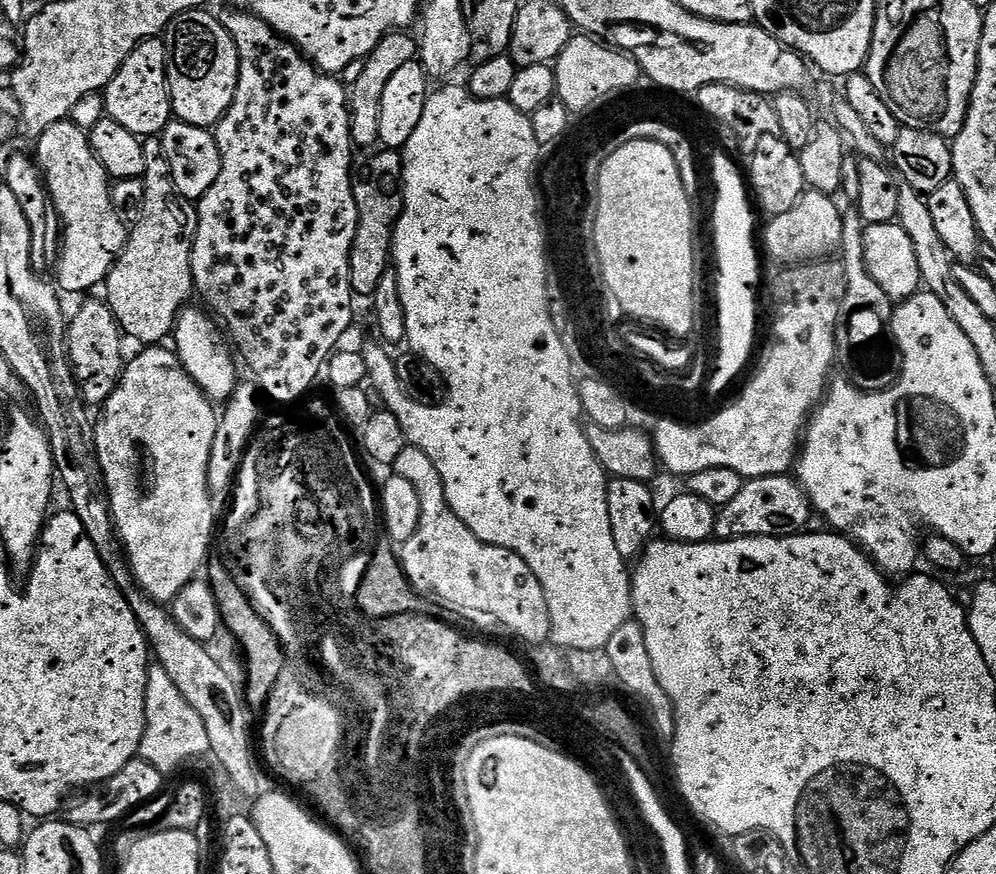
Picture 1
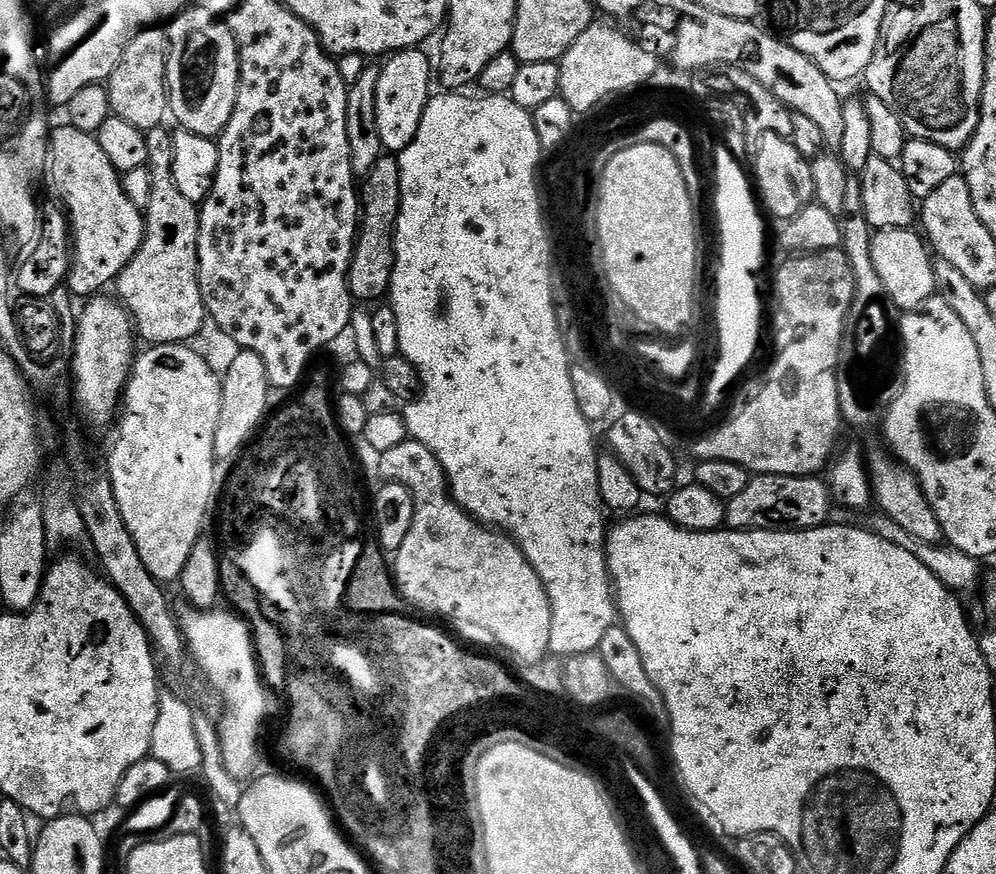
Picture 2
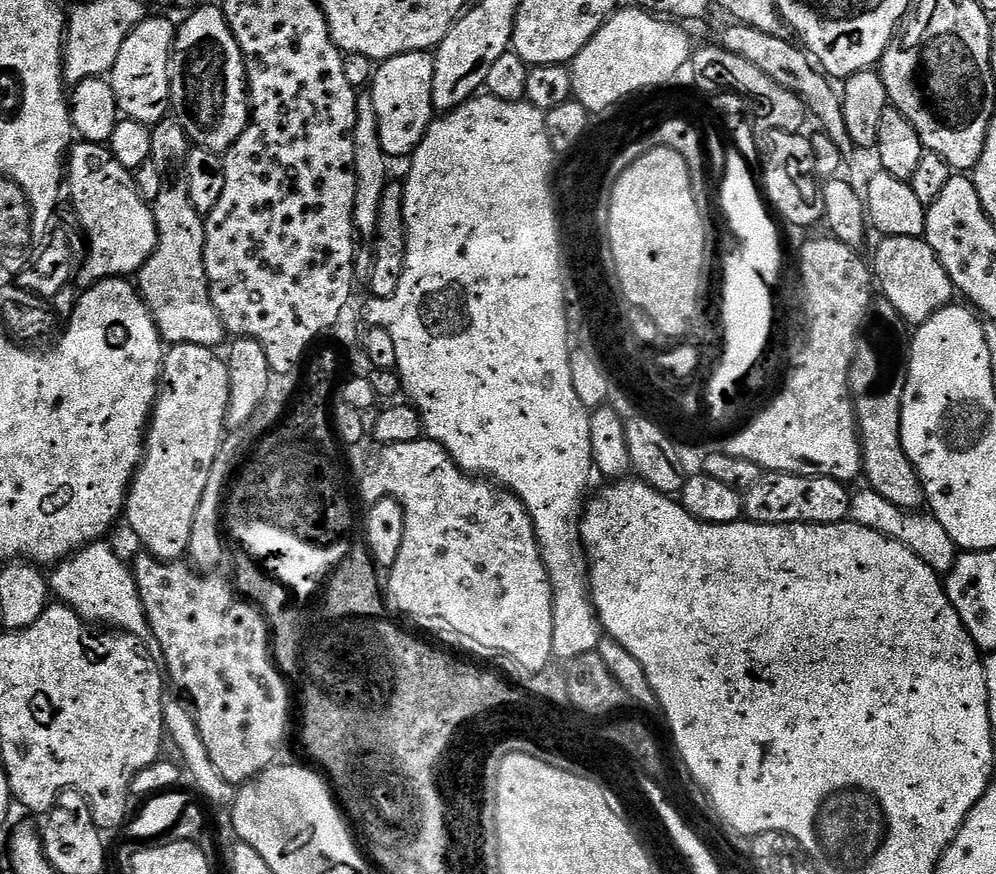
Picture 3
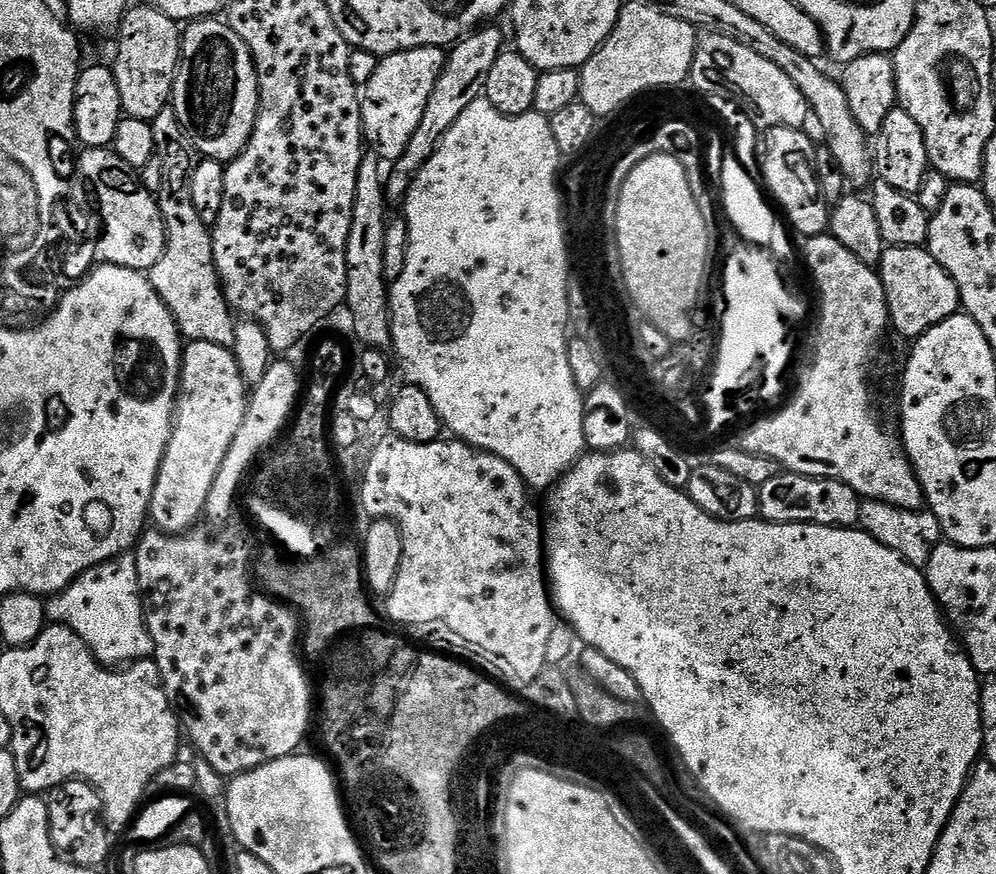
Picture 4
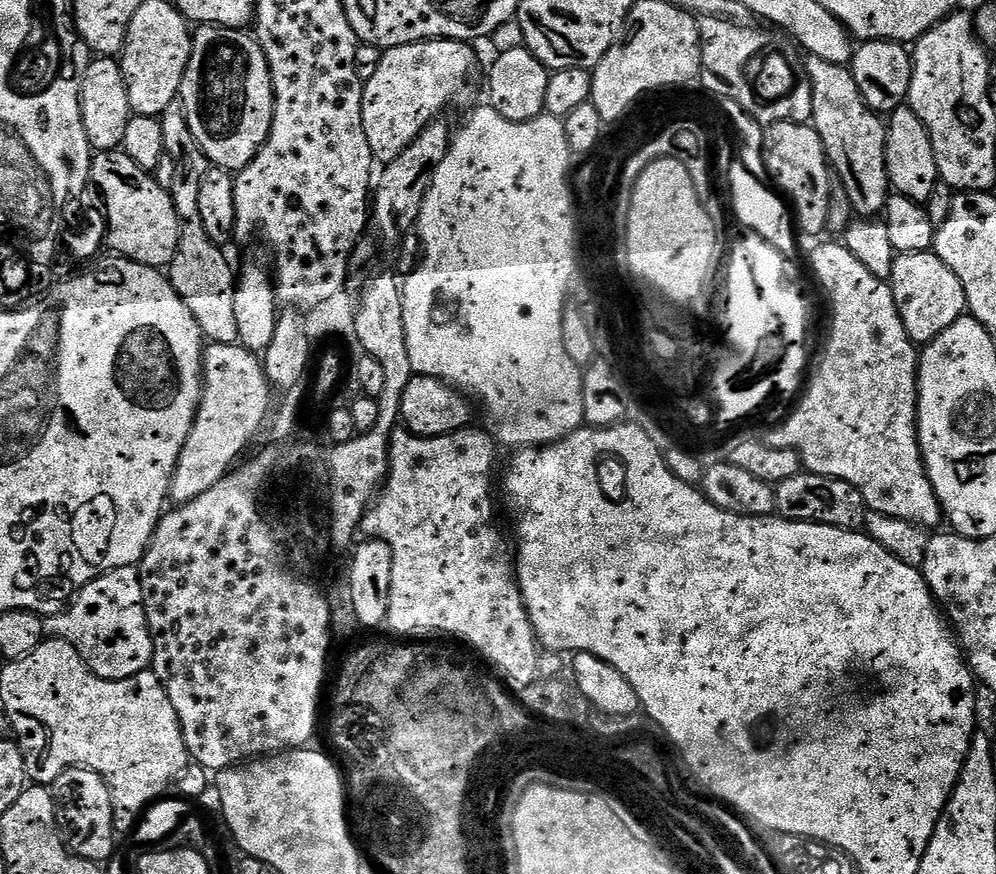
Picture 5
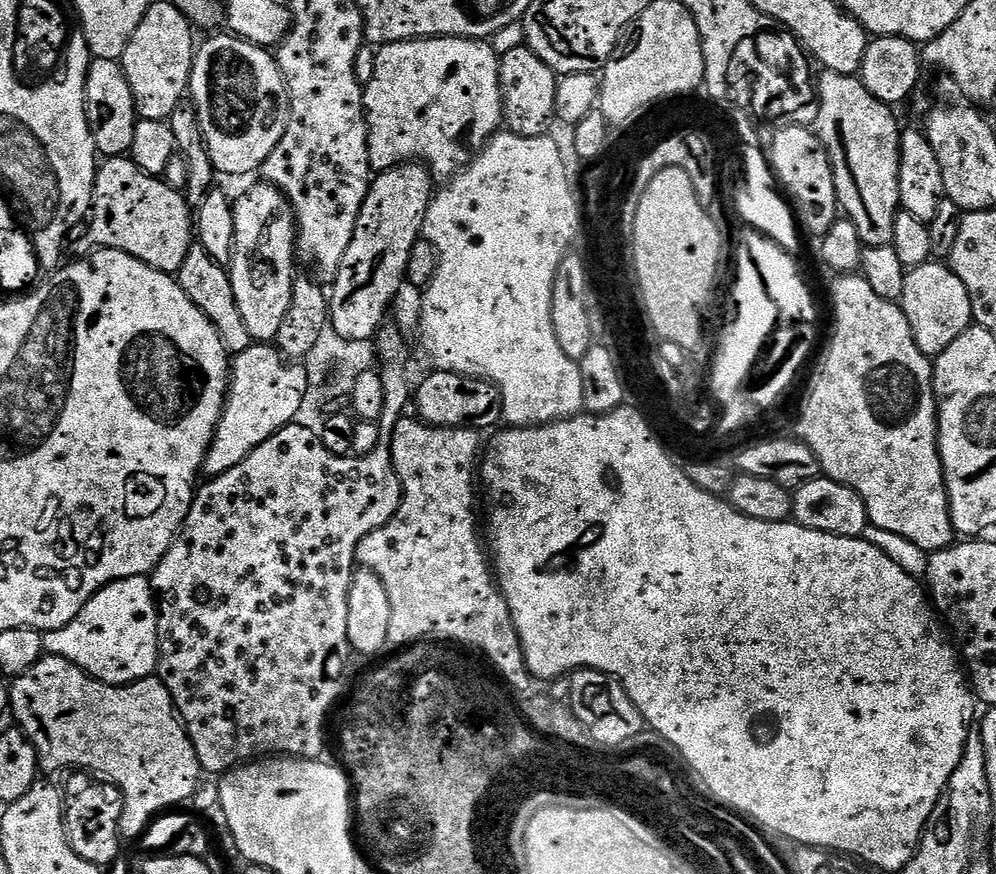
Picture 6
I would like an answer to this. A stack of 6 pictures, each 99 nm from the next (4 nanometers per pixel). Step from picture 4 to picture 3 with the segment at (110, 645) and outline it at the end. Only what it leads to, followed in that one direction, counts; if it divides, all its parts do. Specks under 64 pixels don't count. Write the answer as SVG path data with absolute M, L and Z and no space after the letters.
M93 542L72 553L50 572L50 592L59 603L73 608L83 620L112 630L130 632L143 637L149 631L148 619L144 616L142 598L132 577L131 567L108 542Z

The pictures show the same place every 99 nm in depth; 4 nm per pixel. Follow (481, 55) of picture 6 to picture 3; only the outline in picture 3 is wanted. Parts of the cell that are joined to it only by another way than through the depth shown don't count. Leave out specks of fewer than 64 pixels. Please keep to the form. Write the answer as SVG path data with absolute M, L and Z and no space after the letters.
M431 51L407 52L383 61L372 80L372 105L378 120L378 138L382 138L382 150L389 158L411 157L424 138L424 131L434 119L432 107L432 79L434 56Z

